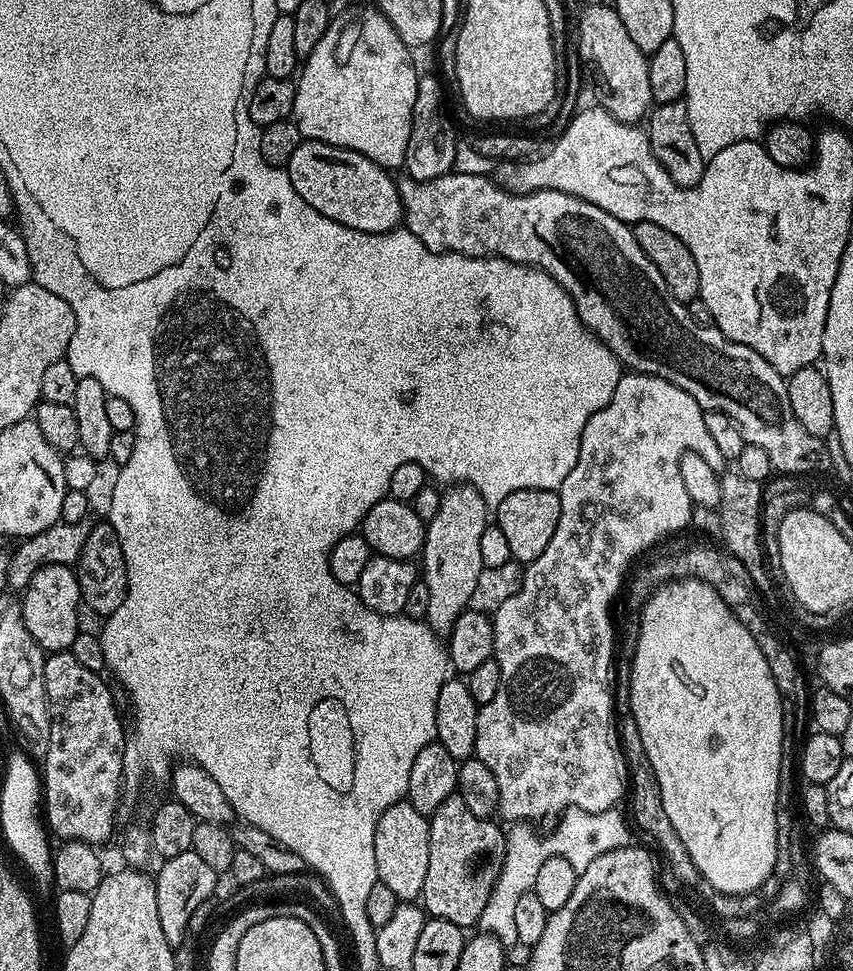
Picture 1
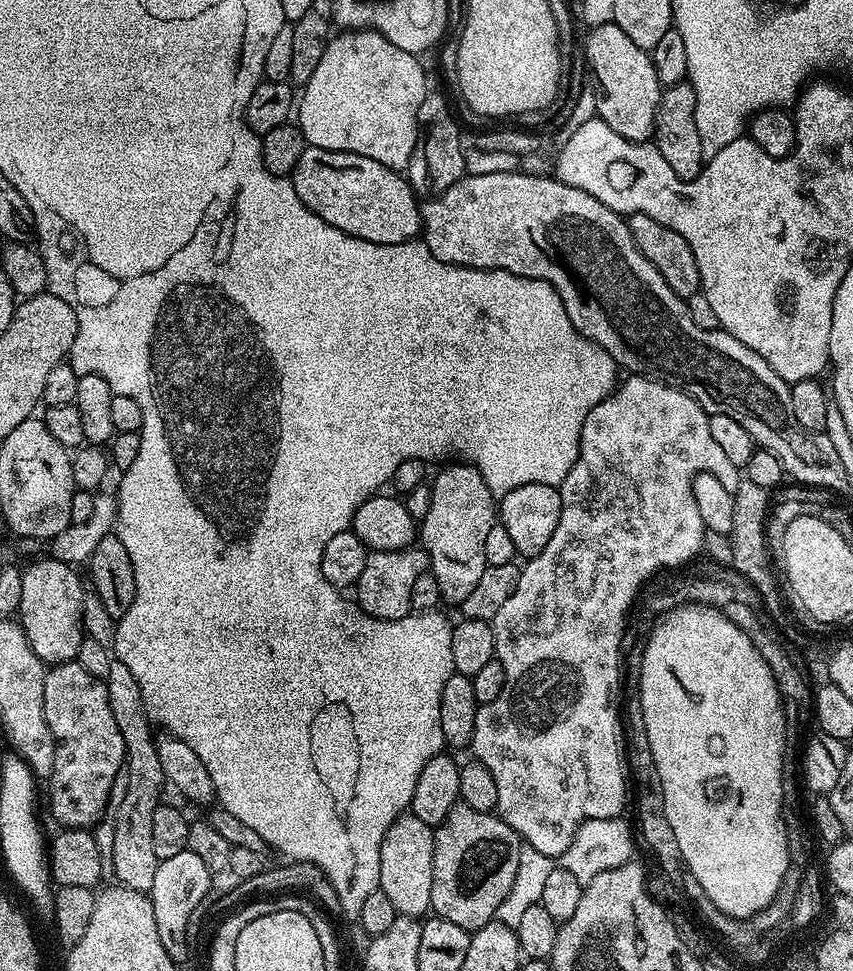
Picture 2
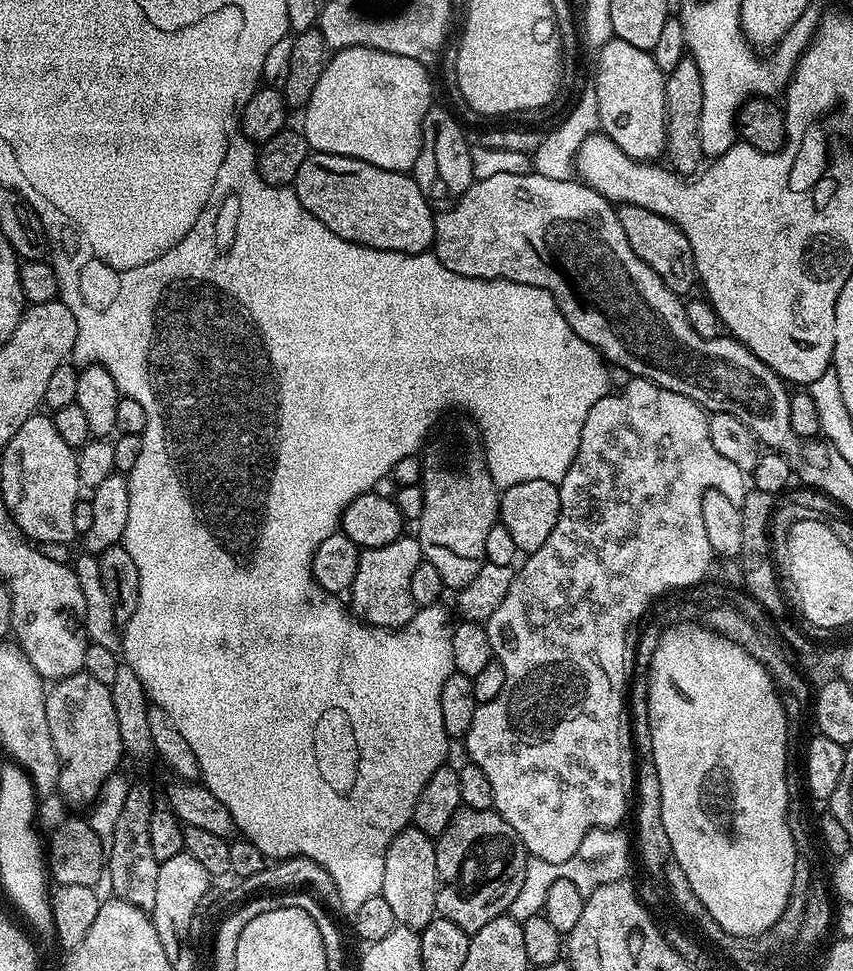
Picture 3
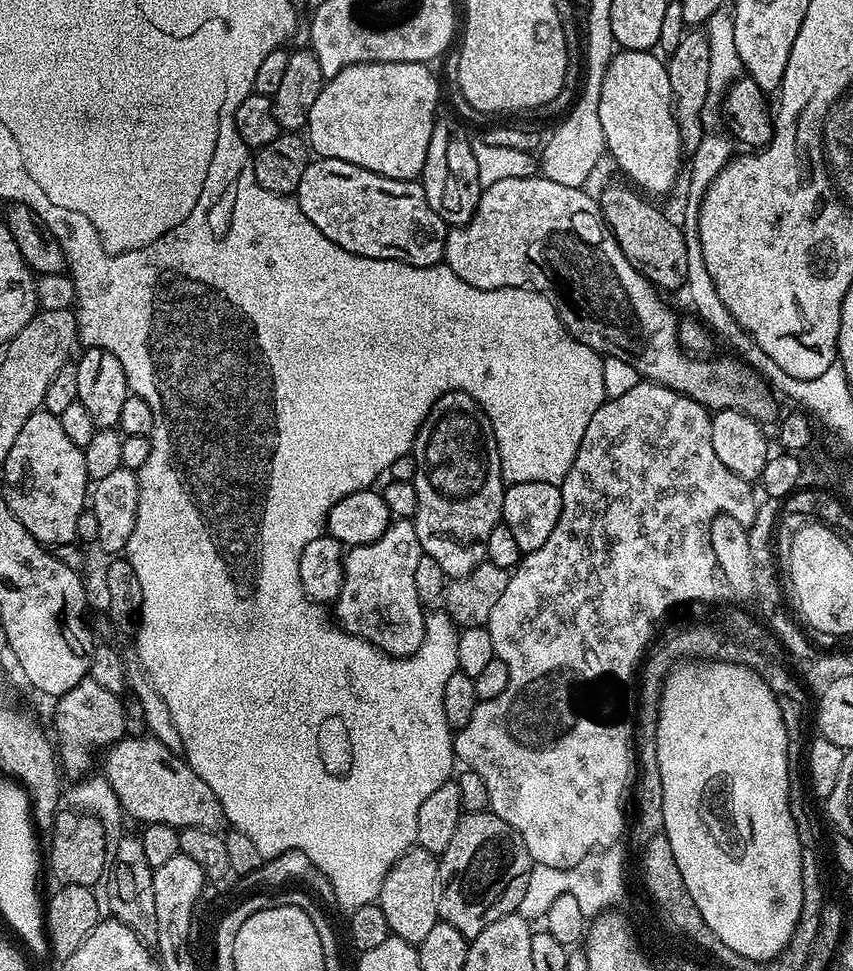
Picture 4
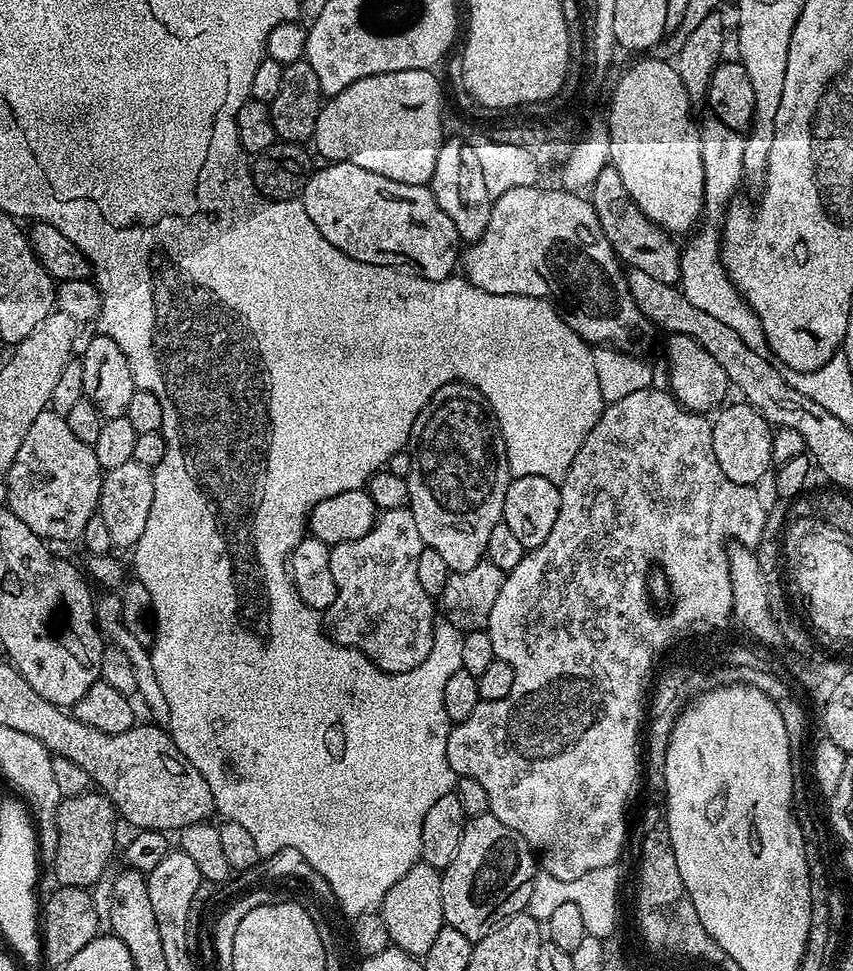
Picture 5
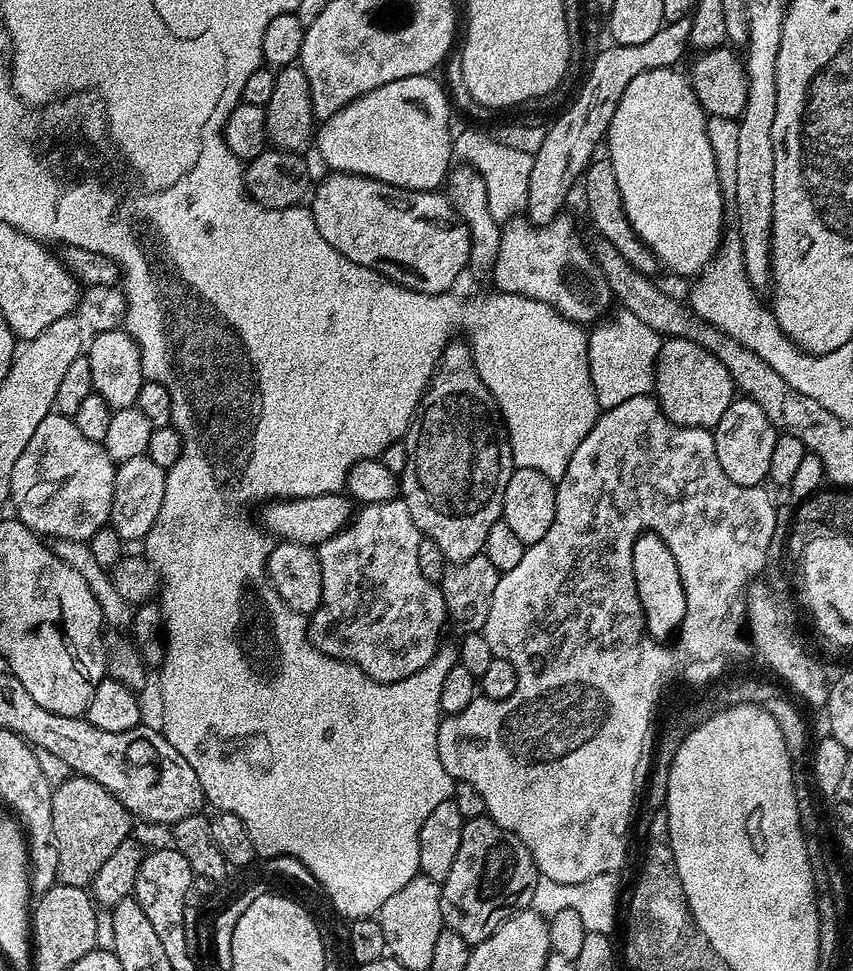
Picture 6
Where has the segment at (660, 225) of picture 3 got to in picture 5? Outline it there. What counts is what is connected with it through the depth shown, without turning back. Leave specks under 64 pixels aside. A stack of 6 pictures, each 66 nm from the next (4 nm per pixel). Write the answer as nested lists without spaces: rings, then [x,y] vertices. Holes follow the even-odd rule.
[[[606,167],[602,174],[598,174],[598,178],[594,178],[590,199],[594,214],[598,214],[598,226],[602,226],[602,234],[606,234],[606,242],[610,242],[621,265],[642,270],[658,282],[679,285],[681,245],[676,245],[669,233],[642,214],[634,198],[630,198],[630,190],[626,190],[616,168]]]

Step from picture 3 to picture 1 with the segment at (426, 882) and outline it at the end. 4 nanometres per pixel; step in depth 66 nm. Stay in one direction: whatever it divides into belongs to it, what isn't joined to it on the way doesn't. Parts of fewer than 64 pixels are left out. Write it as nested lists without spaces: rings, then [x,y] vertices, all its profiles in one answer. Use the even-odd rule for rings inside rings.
[[[407,799],[390,806],[378,818],[374,830],[376,879],[394,890],[397,901],[412,902],[423,893],[426,870],[430,867],[429,817],[423,816]]]

